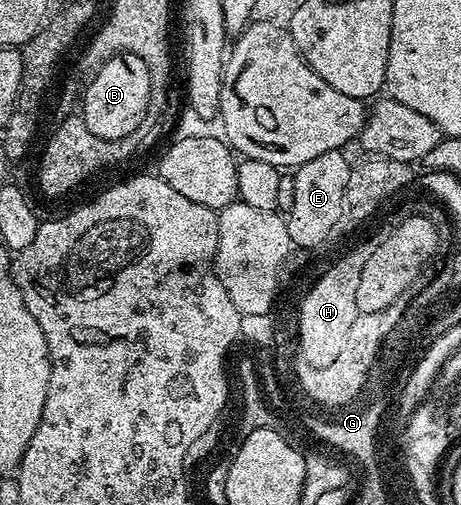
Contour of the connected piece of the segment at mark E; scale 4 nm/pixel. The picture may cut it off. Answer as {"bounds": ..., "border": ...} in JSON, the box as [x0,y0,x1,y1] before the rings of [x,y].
{"bounds":[286,150,353,248],"border":[[[343,150],[322,153],[322,157],[314,157],[314,161],[306,161],[301,167],[295,168],[294,205],[286,215],[293,248],[319,248],[321,236],[328,232],[332,223],[345,216],[346,200],[349,198],[348,182],[353,164],[348,163],[344,154]]]}

